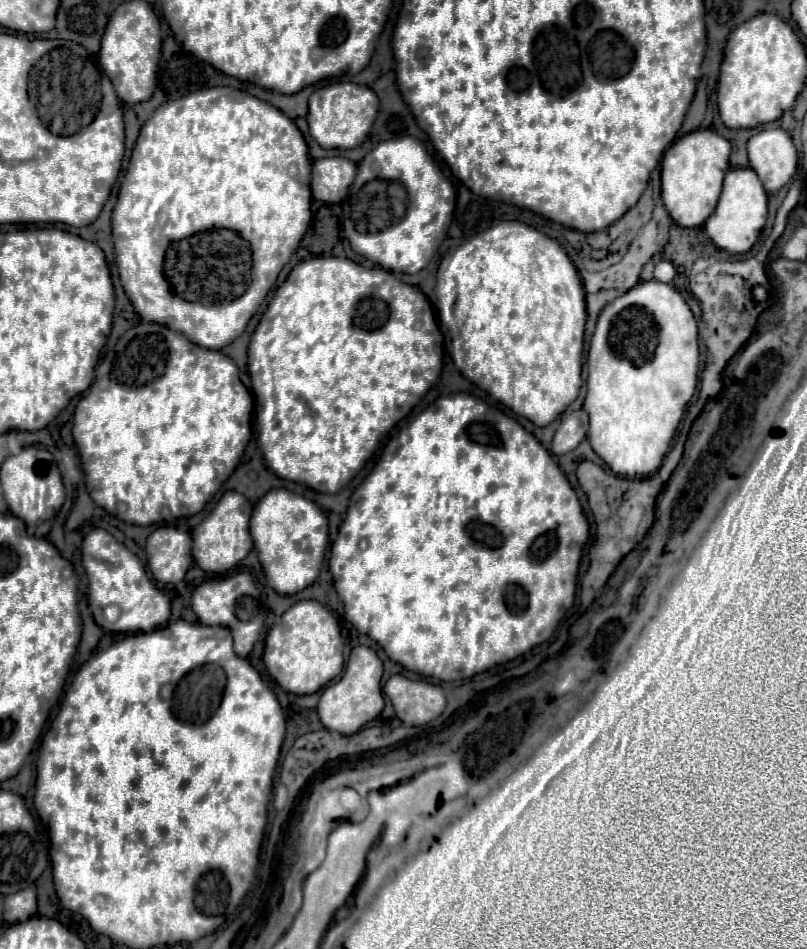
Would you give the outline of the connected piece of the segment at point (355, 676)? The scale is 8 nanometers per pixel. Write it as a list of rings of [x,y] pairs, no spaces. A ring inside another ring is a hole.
[[[357,646],[351,650],[345,674],[331,686],[327,686],[319,698],[317,714],[321,724],[327,730],[335,730],[339,734],[355,734],[367,722],[377,718],[383,710],[383,694],[381,694],[381,676],[383,664],[377,658],[377,652],[369,646]]]

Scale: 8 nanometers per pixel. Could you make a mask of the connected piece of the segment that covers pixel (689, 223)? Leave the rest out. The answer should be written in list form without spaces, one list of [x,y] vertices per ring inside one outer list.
[[[695,130],[675,140],[661,160],[661,198],[669,216],[683,228],[695,228],[705,224],[715,210],[723,176],[729,170],[731,144],[713,130]]]

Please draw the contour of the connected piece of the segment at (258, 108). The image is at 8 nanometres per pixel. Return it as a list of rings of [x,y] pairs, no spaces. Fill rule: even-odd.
[[[221,86],[221,88],[207,88],[207,90],[191,92],[191,94],[183,96],[183,98],[161,104],[153,112],[153,116],[143,124],[143,128],[139,132],[137,144],[135,144],[135,148],[131,152],[131,160],[129,160],[127,172],[125,172],[121,188],[119,188],[117,204],[113,208],[113,216],[111,216],[113,244],[115,244],[115,264],[119,268],[119,278],[121,278],[121,284],[125,288],[125,294],[129,296],[129,300],[131,300],[133,308],[137,310],[137,314],[145,322],[157,322],[161,326],[167,326],[167,328],[175,330],[175,332],[187,334],[187,338],[193,344],[203,346],[203,348],[211,348],[211,350],[221,350],[223,346],[231,344],[235,338],[239,338],[243,334],[247,322],[251,320],[251,316],[257,312],[259,304],[265,300],[265,296],[269,294],[269,290],[277,282],[277,274],[289,262],[289,258],[299,247],[301,238],[304,237],[310,226],[312,218],[310,174],[311,159],[307,144],[305,144],[305,138],[299,132],[299,128],[281,110],[277,110],[275,106],[271,106],[271,104],[251,96],[251,94],[241,92],[241,90],[235,88]]]

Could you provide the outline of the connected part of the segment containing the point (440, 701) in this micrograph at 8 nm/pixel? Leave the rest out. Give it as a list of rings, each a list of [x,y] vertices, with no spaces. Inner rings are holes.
[[[397,674],[385,682],[383,692],[405,726],[423,726],[445,710],[445,696],[441,688],[425,680],[409,680]]]

